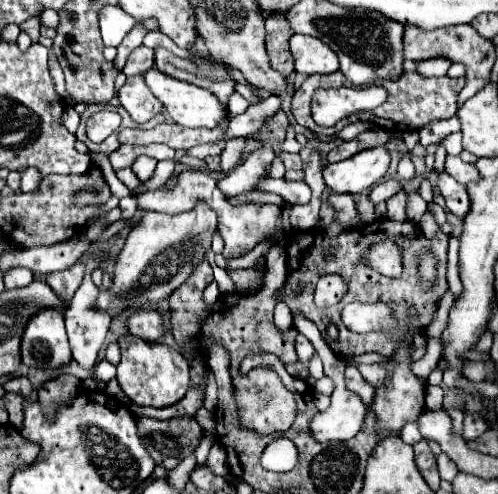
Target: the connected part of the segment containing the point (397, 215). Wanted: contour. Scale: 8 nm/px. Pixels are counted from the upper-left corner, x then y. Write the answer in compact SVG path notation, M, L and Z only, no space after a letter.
M400 191L400 193L394 195L390 201L386 201L388 219L404 222L407 219L406 203L407 196L404 195L404 191Z

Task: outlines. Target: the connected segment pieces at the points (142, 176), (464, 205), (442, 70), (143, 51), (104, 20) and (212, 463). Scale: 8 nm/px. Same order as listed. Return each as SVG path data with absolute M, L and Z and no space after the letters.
M140 157L140 159L136 159L136 163L132 165L132 169L134 169L134 173L138 175L140 181L148 181L154 175L156 161L152 157Z
M440 173L438 175L438 189L442 193L442 197L446 199L446 207L452 215L456 215L458 219L464 219L470 211L470 197L464 185L460 185L458 181L454 181L454 177L448 177L448 173Z
M436 57L436 59L432 59L432 61L422 61L422 63L418 63L418 71L424 75L424 77L442 77L442 75L446 75L446 71L448 71L448 61L444 61L444 59L440 59L440 57Z
M140 45L140 47L136 47L136 49L130 53L130 57L128 57L122 73L124 73L126 77L132 77L132 75L146 73L146 71L152 69L152 67L154 67L154 51L148 49L148 47L144 47L144 45Z
M104 7L100 13L100 29L104 45L118 47L122 39L138 25L128 13L124 13L120 7Z
M214 445L214 449L210 449L210 455L208 455L208 463L210 471L214 475L226 475L228 473L228 465L226 465L226 453L222 447Z

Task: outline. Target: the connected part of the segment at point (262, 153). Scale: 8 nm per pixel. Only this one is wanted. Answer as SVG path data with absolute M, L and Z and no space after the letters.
M266 145L258 147L256 151L252 151L248 155L248 159L244 163L240 163L232 171L228 171L222 179L218 179L218 189L226 197L234 197L234 195L252 191L266 177L266 171L268 171L272 159L274 159L272 147L266 147Z

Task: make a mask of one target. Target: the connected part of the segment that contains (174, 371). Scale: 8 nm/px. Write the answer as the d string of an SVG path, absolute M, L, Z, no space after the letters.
M122 335L118 339L122 347L122 359L118 363L118 383L124 395L140 407L170 407L178 403L188 391L188 363L176 349L164 343L148 343L134 335Z

